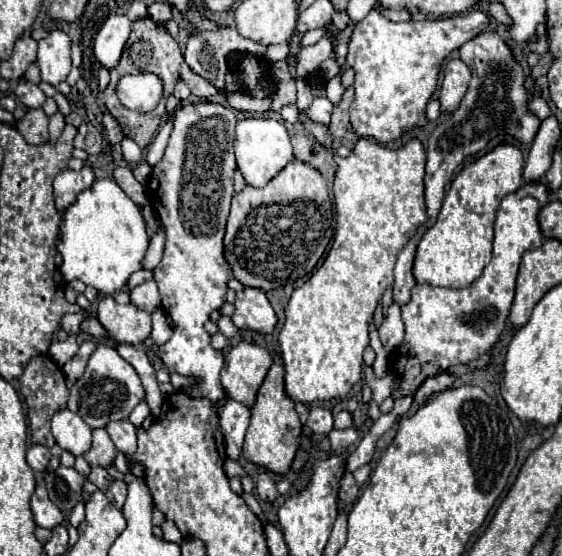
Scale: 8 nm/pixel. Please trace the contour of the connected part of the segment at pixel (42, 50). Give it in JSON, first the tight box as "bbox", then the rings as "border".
{"bbox":[37,29,71,87],"border":[[[55,29],[49,37],[39,41],[37,65],[41,69],[41,79],[53,87],[67,79],[71,71],[71,39],[67,33]]]}

